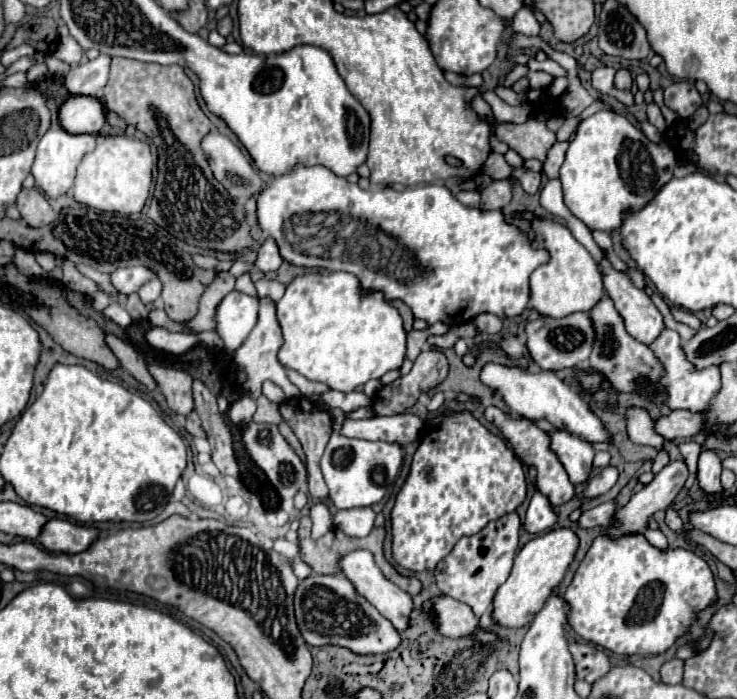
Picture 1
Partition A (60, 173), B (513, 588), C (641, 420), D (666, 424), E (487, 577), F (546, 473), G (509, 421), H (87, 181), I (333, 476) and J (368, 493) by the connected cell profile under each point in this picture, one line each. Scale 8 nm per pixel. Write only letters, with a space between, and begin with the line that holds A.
A
B
C
D
E
F G
H
I J

